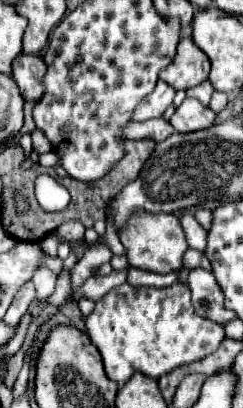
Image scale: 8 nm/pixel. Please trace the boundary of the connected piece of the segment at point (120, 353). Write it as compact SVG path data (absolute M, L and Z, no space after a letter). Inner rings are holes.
M180 281L170 287L164 287L164 289L158 289L158 287L136 289L128 283L124 283L116 289L112 289L112 293L106 293L100 301L96 301L94 311L84 317L84 323L86 323L88 337L92 339L92 343L98 347L98 351L102 355L106 375L112 381L116 381L120 387L134 375L134 371L140 371L148 377L158 379L176 367L200 361L206 355L210 355L212 351L216 351L218 345L222 343L222 339L226 337L224 325L208 321L192 309L188 285L180 283Z

